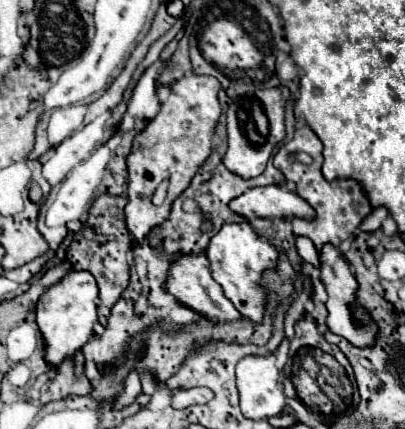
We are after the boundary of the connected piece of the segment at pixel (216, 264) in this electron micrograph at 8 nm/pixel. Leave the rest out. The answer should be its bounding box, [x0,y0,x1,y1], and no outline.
[205,223,279,323]

